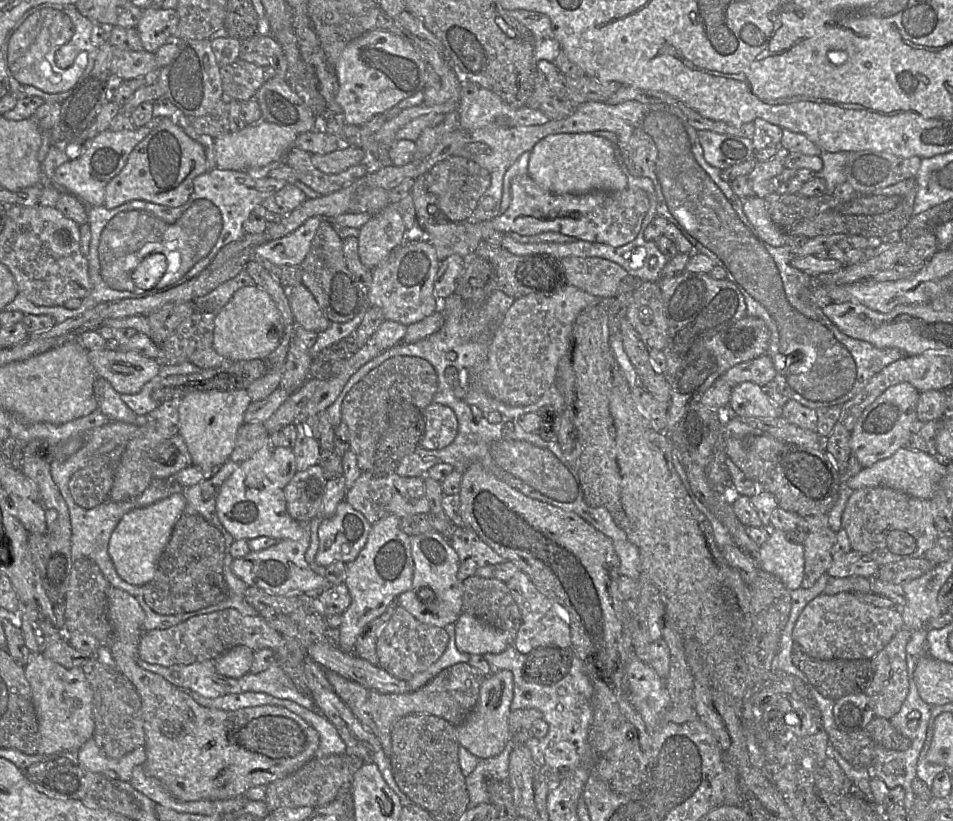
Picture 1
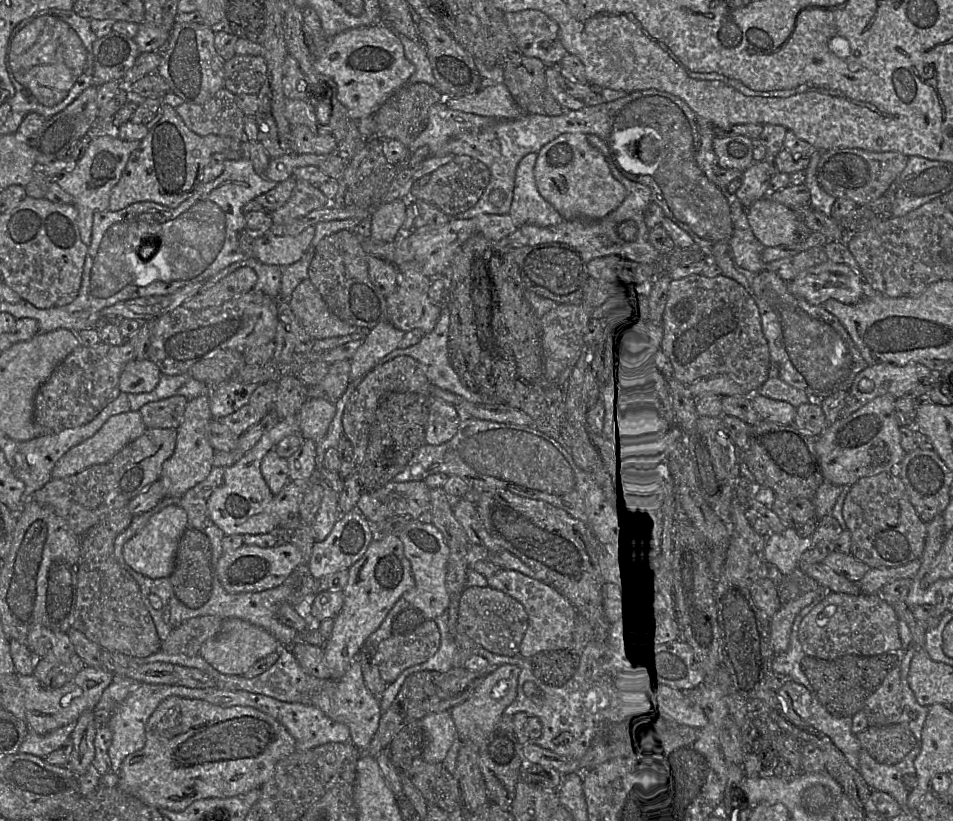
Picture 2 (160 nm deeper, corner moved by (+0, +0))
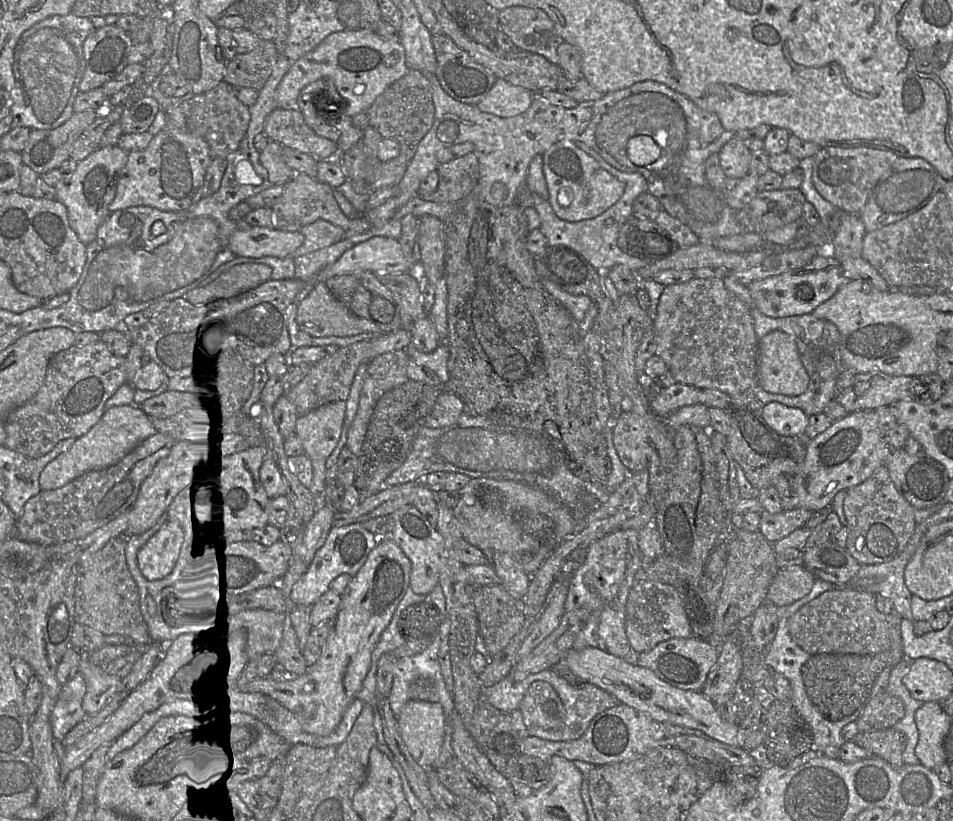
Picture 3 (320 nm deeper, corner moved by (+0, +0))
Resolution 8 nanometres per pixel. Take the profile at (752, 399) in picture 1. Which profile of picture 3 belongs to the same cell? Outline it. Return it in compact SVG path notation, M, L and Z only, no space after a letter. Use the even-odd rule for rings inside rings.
M779 402L765 404L762 416L772 429L783 436L803 436L809 421L809 416L801 409Z

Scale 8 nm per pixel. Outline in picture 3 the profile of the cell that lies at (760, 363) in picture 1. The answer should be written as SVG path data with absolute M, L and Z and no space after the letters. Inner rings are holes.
M674 383L651 401L651 410L666 418L682 407L700 404L700 392L701 389L691 385Z

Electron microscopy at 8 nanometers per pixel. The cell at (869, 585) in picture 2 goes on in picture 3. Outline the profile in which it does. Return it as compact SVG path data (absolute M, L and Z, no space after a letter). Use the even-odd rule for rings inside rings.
M804 566L779 567L768 588L767 599L777 605L789 605L806 596L817 578Z

